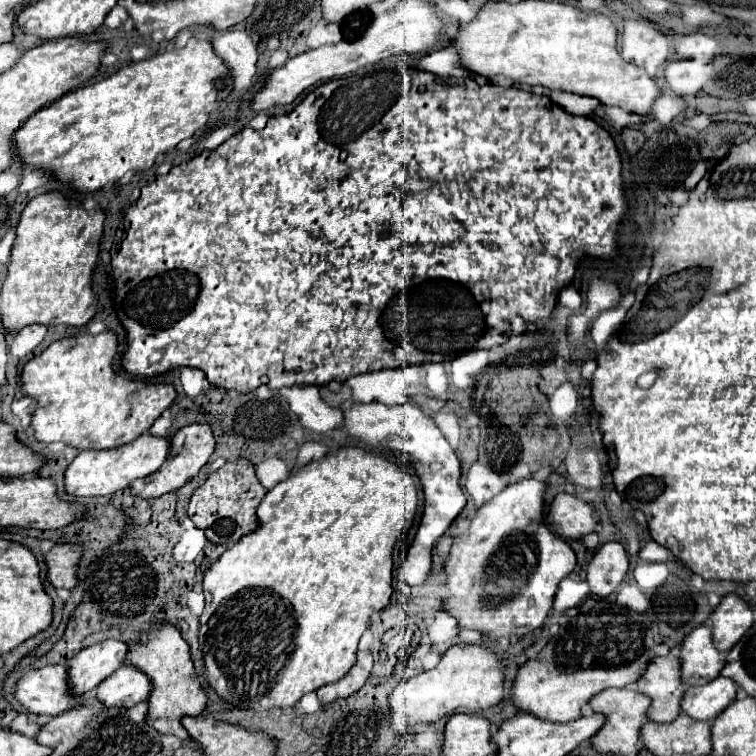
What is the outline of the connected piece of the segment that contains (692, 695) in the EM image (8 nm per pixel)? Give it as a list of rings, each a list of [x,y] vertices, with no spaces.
[[[716,677],[706,685],[688,687],[684,691],[680,707],[682,713],[692,719],[710,721],[716,719],[734,699],[736,699],[736,683],[726,677]]]

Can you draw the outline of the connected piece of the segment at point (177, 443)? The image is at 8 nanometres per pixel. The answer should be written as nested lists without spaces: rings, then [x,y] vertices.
[[[194,423],[194,425],[186,425],[182,429],[176,431],[176,435],[172,437],[170,441],[170,455],[168,459],[164,461],[164,465],[158,469],[158,473],[154,475],[152,481],[144,481],[144,479],[138,479],[132,483],[132,493],[138,495],[138,497],[144,497],[144,499],[156,499],[160,495],[166,495],[170,491],[176,491],[180,489],[184,483],[188,483],[194,475],[198,475],[198,471],[206,465],[208,457],[214,453],[214,437],[212,437],[212,429],[210,425],[200,425],[200,423]]]

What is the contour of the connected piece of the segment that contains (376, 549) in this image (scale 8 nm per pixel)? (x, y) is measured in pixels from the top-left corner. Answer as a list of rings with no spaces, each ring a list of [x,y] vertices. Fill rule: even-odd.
[[[342,447],[332,457],[324,457],[322,461],[312,461],[300,473],[290,475],[286,481],[270,489],[258,507],[262,529],[244,535],[232,549],[226,549],[220,555],[220,559],[212,563],[212,567],[206,571],[202,581],[206,607],[204,613],[200,615],[200,645],[204,651],[204,677],[208,685],[236,709],[270,711],[270,709],[292,709],[302,699],[304,693],[340,681],[356,661],[358,641],[368,627],[370,615],[384,609],[390,603],[392,551],[398,537],[412,527],[416,507],[418,507],[418,491],[412,477],[404,473],[396,463],[384,457],[374,457],[372,453],[358,447]]]

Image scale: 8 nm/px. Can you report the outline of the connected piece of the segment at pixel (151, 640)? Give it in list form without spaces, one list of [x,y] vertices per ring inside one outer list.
[[[156,621],[152,629],[134,645],[130,645],[126,653],[126,665],[146,673],[152,683],[146,723],[152,725],[158,733],[176,735],[180,739],[188,739],[186,729],[182,727],[182,717],[198,717],[206,707],[206,693],[200,687],[200,681],[194,673],[194,665],[190,659],[188,643],[182,639],[180,631],[168,621]]]

